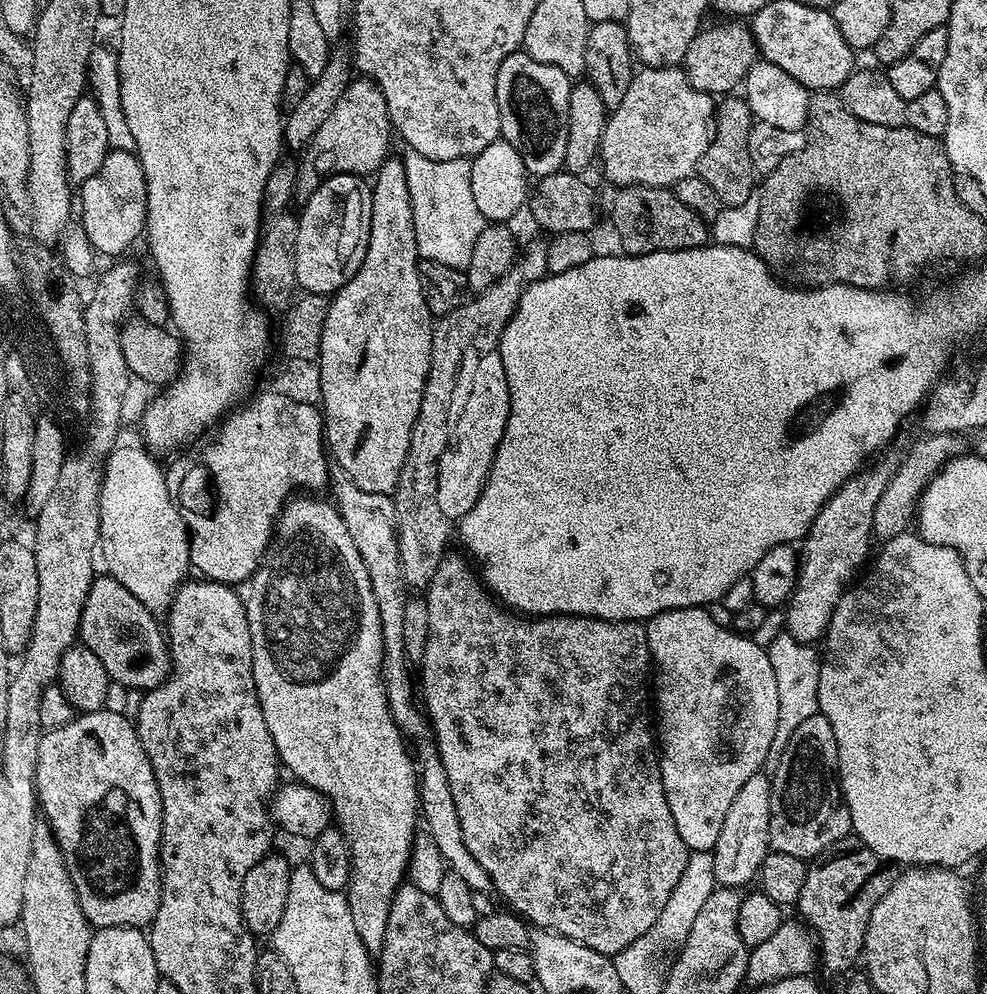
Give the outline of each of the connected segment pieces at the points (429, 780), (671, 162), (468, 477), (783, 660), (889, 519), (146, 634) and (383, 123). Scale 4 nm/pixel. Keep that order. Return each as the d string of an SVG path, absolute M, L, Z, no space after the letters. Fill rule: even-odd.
M340 474L331 485L336 509L346 522L346 530L350 530L350 538L354 538L354 546L358 546L358 554L362 554L362 562L366 566L366 574L370 574L370 586L374 590L374 602L378 602L378 618L382 622L384 638L384 689L388 698L388 709L394 722L400 727L405 737L420 743L418 752L418 779L420 781L420 816L426 823L426 830L438 844L438 850L445 865L456 872L473 891L493 891L492 879L482 866L478 866L478 858L470 852L464 841L462 826L458 818L458 810L454 806L454 794L450 794L450 782L446 778L446 766L442 766L440 751L436 748L434 733L430 727L428 713L421 697L418 695L418 684L412 681L410 661L406 654L406 642L402 638L402 621L406 615L406 606L410 589L404 583L402 558L398 546L399 528L396 526L396 502L391 495L370 494L370 490L362 490L347 476Z
M641 67L633 75L622 102L609 113L606 130L603 131L598 160L605 178L618 188L630 185L675 187L682 178L693 175L699 169L702 154L716 133L716 109L715 97L709 92L694 90L681 67Z
M468 348L464 350L462 380L458 388L458 440L450 454L436 458L436 494L434 504L457 525L478 502L502 442L503 427L510 410L510 390L506 370L502 366L500 348ZM466 404L466 410L464 410ZM475 424L496 424L496 428L472 428Z
M786 630L767 641L766 651L770 658L770 667L774 670L774 678L778 681L778 727L774 729L771 759L782 758L782 750L786 750L786 742L790 742L790 734L806 722L806 718L817 715L818 706L818 678L820 677L821 653L811 644L804 644L794 638Z
M933 431L925 440L920 440L904 456L904 461L896 468L896 473L888 476L886 490L878 498L874 506L874 522L872 535L877 541L883 542L890 538L898 538L898 534L909 531L918 511L920 496L924 487L938 475L941 468L956 456L965 455L969 451L968 444L959 431ZM909 523L909 524L908 524Z
M111 574L97 575L92 582L92 589L88 592L88 597L82 610L80 619L79 639L83 647L94 650L98 658L102 658L102 666L106 666L109 681L121 684L124 688L140 688L147 690L156 688L172 672L172 653L168 647L165 633L162 631L162 624L159 619L150 618L148 607L143 604Z
M352 78L338 102L335 103L330 116L322 126L318 127L318 132L314 134L311 143L308 144L306 151L303 153L303 155L305 154L304 161L299 161L295 199L300 202L309 200L322 178L329 176L371 177L384 165L385 160L389 159L388 139L393 139L393 136L394 129L388 117L386 98L382 94L382 90L372 80Z

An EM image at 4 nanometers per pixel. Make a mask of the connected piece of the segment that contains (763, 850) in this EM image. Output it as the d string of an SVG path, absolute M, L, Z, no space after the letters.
M761 770L753 774L750 782L738 790L730 810L726 810L726 822L722 822L722 834L718 834L718 842L712 852L716 882L722 888L743 889L757 879L760 867L770 850L768 835L770 834L770 798L772 797L772 781L767 771Z

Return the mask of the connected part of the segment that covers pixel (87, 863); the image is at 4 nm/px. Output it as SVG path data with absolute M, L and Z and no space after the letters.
M111 707L99 708L97 712L86 712L77 715L66 726L50 728L40 737L38 746L38 762L36 763L36 798L46 823L52 827L58 846L66 858L66 870L70 870L70 878L74 882L74 890L78 894L78 902L86 914L93 929L102 928L139 928L151 925L160 905L160 839L162 838L162 798L158 790L156 775L152 769L150 758L142 746L136 733L136 725L120 712L111 712Z

